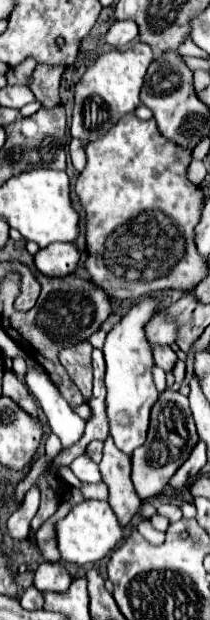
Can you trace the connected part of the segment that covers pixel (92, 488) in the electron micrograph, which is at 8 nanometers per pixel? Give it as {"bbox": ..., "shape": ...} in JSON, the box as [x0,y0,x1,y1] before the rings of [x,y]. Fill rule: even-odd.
{"bbox":[83,483,107,499],"shape":[[[91,483],[83,485],[83,497],[85,499],[107,499],[107,485],[105,483]]]}

